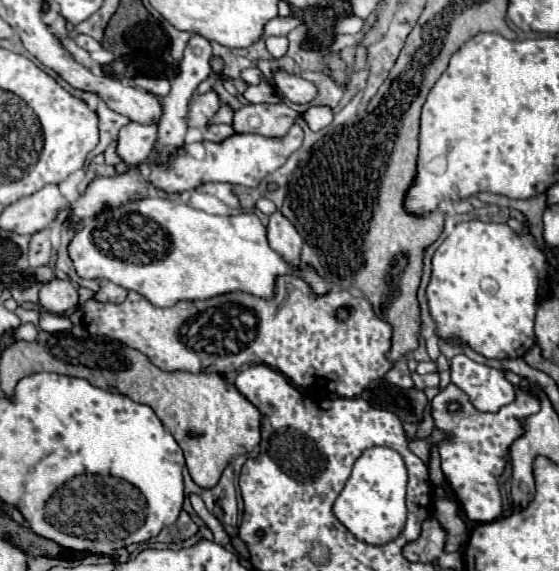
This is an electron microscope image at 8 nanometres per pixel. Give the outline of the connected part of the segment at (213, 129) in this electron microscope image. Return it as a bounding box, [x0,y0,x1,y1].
[203,124,235,142]

